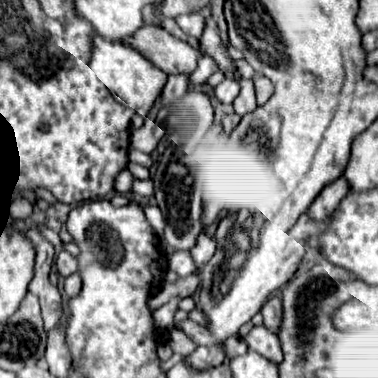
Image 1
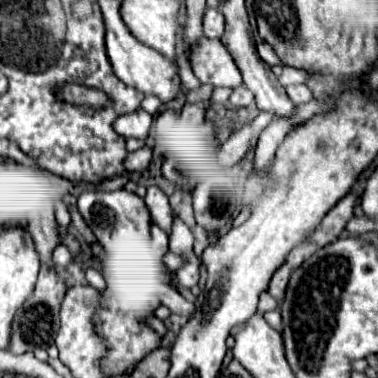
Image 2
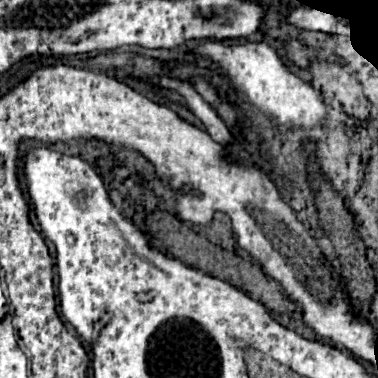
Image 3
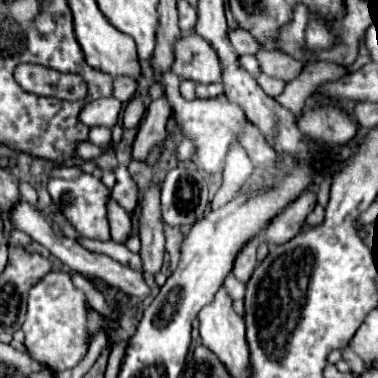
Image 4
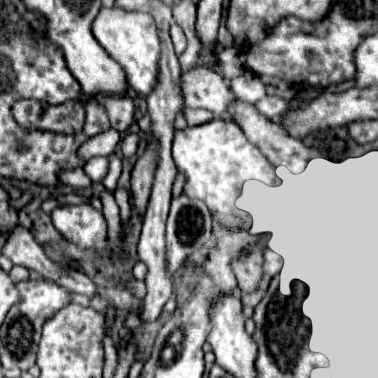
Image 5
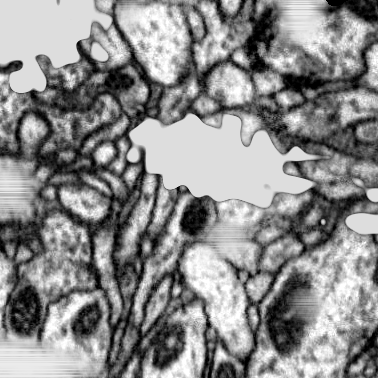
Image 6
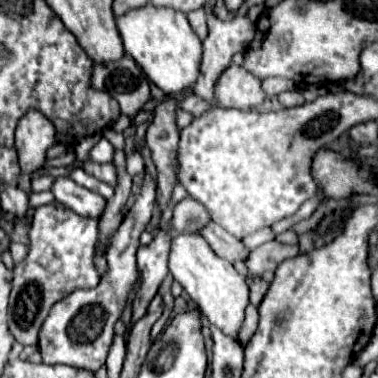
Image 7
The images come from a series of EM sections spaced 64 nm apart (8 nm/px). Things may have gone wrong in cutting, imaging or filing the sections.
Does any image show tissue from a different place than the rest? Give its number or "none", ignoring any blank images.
3

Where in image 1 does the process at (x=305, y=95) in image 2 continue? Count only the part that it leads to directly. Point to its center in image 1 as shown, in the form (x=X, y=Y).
(x=264, y=89)

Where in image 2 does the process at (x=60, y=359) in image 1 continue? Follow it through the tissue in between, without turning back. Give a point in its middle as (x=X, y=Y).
(x=81, y=350)

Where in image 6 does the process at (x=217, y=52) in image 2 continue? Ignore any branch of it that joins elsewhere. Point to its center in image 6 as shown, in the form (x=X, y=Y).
(x=233, y=87)

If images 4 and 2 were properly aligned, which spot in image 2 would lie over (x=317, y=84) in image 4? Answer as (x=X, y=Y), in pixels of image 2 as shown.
(x=346, y=91)

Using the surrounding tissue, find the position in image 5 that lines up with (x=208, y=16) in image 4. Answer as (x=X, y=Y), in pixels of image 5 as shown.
(x=201, y=42)

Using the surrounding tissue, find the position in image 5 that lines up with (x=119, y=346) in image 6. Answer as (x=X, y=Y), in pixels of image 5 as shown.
(x=116, y=361)

